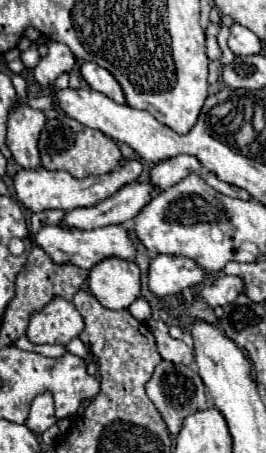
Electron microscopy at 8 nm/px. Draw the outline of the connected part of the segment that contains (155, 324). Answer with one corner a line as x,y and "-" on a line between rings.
150,321
148,327
152,329
152,333
156,335
156,343
158,343
158,351
162,355
164,361
176,363
176,365
192,365
194,361
194,349
188,347
182,339
172,339
168,335
168,327
162,321

